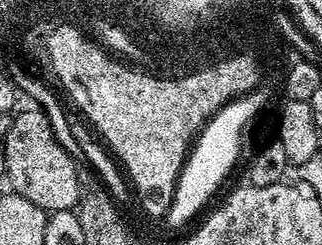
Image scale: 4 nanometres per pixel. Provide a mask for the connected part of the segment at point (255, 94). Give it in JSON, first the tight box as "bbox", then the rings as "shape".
{"bbox":[164,86,266,228],"shape":[[[259,86],[253,92],[239,96],[236,104],[227,105],[225,109],[217,112],[205,128],[198,133],[188,155],[182,172],[178,175],[176,194],[172,198],[172,206],[167,210],[164,223],[170,228],[178,228],[186,224],[210,199],[214,191],[226,180],[226,175],[234,168],[238,160],[238,147],[242,144],[242,131],[246,123],[266,104],[265,87]]]}

